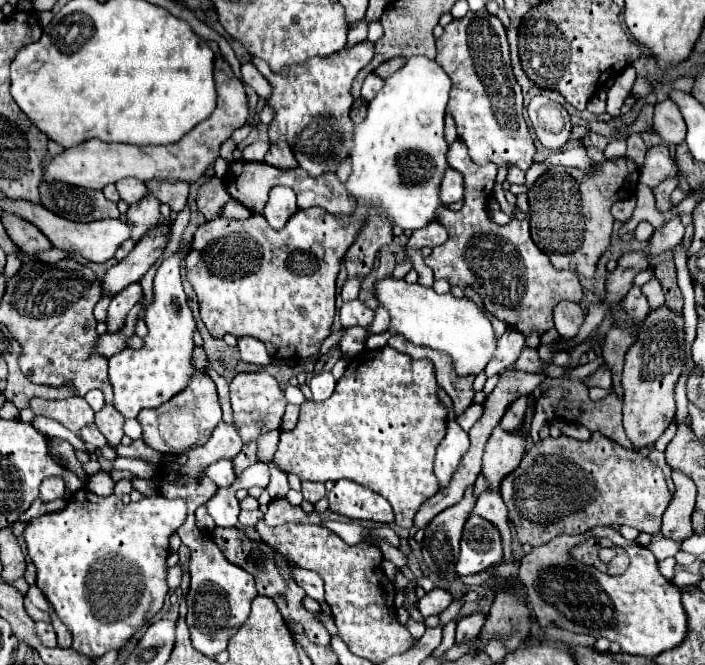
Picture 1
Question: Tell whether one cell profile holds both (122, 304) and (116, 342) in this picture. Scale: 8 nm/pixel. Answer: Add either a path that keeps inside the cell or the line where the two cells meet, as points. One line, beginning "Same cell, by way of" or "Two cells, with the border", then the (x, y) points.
Two cells, with the border (108, 331), (111, 333), (117, 333), (117, 331), (121, 331), (123, 325), (125, 324), (126, 316), (132, 311), (132, 308), (139, 301), (143, 300)

